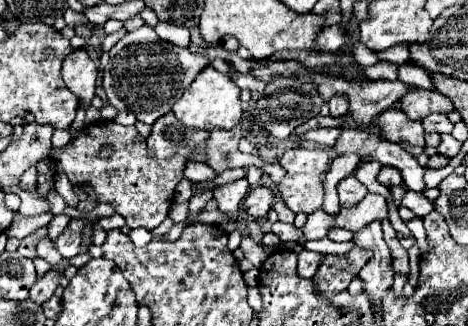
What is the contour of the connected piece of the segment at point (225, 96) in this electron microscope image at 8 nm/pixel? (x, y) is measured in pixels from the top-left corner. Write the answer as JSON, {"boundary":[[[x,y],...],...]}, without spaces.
{"boundary":[[[207,67],[203,69],[203,73],[199,73],[199,77],[195,77],[195,81],[189,85],[183,97],[173,105],[173,113],[187,127],[213,131],[215,127],[221,127],[221,129],[235,127],[241,121],[243,107],[239,101],[237,85],[227,75],[215,71],[213,67]]]}

